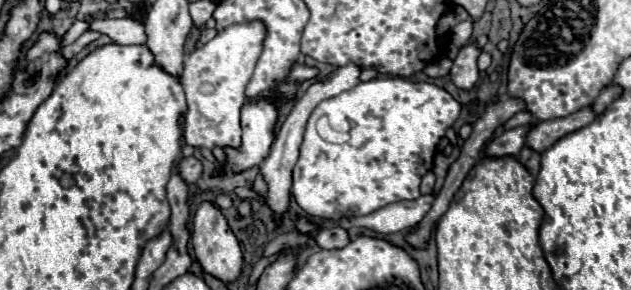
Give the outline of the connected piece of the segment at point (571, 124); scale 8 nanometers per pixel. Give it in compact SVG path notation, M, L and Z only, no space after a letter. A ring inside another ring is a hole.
M591 106L581 108L579 112L573 112L571 116L559 118L559 120L547 120L547 122L539 122L529 134L527 134L527 146L543 152L547 150L551 144L555 144L559 138L591 124L591 120L595 120L595 112Z

